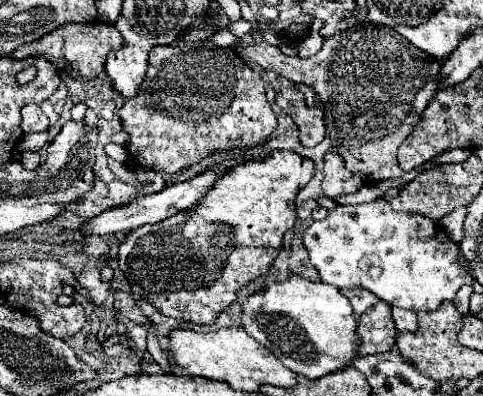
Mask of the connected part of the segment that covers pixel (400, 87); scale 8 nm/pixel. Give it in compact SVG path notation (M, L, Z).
M361 20L357 26L337 32L335 36L323 40L323 48L311 58L285 56L277 46L271 46L265 42L253 44L253 46L243 46L235 42L231 48L243 60L257 62L265 70L273 70L275 74L281 74L297 84L307 84L315 90L315 94L325 106L327 136L333 142L333 150L341 154L345 168L351 174L359 176L365 184L379 182L383 178L401 178L405 174L397 162L397 148L411 134L427 102L439 90L439 82L435 82L435 78L443 68L443 60L423 54L423 50L411 46L411 42L407 42L401 34L397 34L389 26L373 24L369 20Z

